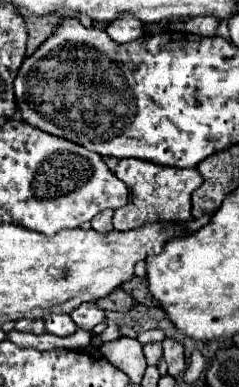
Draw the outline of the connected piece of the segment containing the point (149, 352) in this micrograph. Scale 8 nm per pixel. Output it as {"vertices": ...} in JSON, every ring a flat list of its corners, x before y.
{"vertices":[[152,342,152,344,146,344,144,346,144,356,148,360,148,364,156,366,158,360,162,358,162,342]]}

